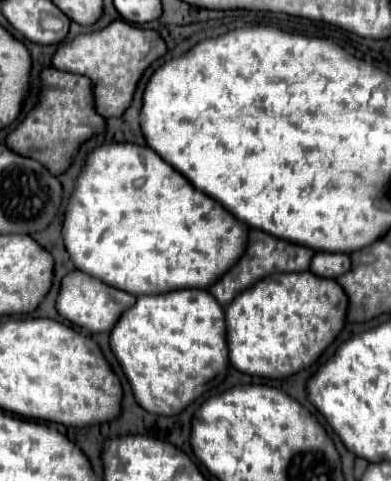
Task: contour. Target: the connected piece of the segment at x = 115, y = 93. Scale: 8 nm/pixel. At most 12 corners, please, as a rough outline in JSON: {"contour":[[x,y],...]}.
{"contour":[[117,20],[53,56],[89,76],[99,114],[121,118],[147,66],[159,32]]}

